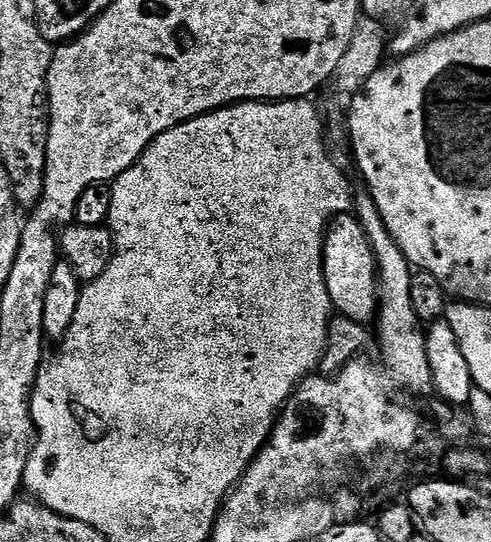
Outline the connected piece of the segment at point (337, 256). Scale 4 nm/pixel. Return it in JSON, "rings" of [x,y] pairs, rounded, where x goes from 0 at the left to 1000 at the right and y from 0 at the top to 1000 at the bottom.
{"rings":[[[723,397],[682,400],[670,413],[668,426],[660,434],[656,493],[664,515],[664,537],[676,554],[678,572],[695,585],[711,585],[735,596],[756,594],[756,585],[760,590],[774,568],[774,494],[766,491],[766,472],[758,461],[754,441],[745,434],[737,411]]]}

